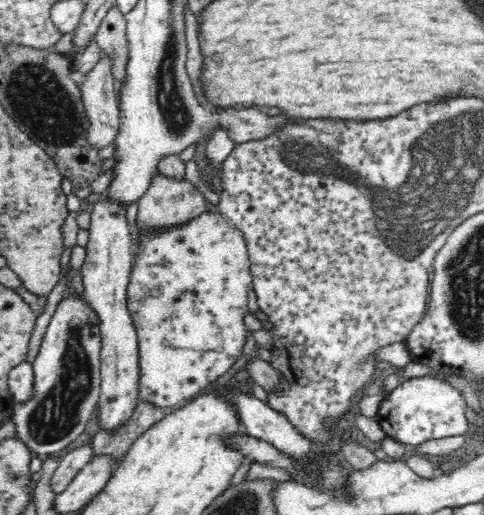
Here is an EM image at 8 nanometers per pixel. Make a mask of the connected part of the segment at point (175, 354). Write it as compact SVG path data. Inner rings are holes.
M209 209L198 218L195 218L195 220L189 221L180 227L153 231L142 236L138 253L134 257L128 284L128 309L138 334L139 396L142 400L148 400L159 408L171 408L175 404L185 402L187 398L193 398L201 388L205 388L209 382L215 382L219 376L223 376L237 362L237 358L241 356L241 350L243 350L243 344L245 344L245 337L247 336L247 328L243 323L243 314L247 314L247 310L249 310L247 307L247 292L251 290L251 287L251 271L249 271L247 245L245 245L243 233L239 229L235 229L235 226L231 225L227 218L224 218L217 210Z

